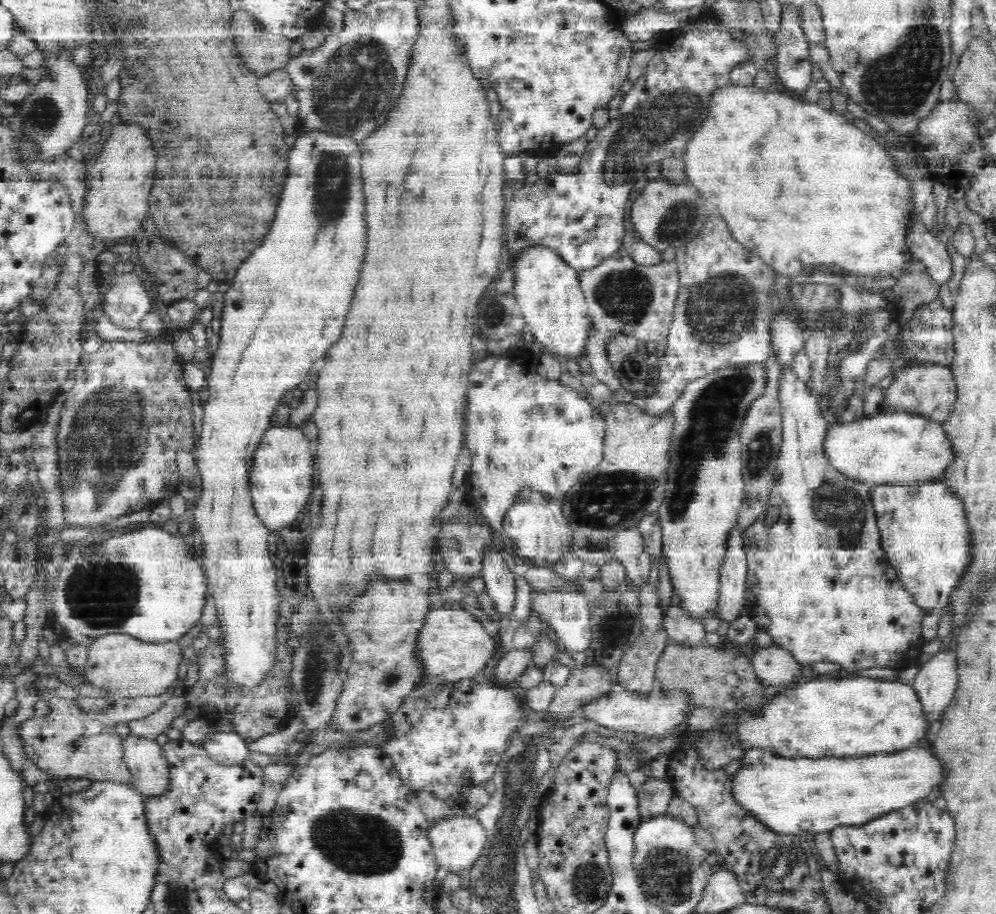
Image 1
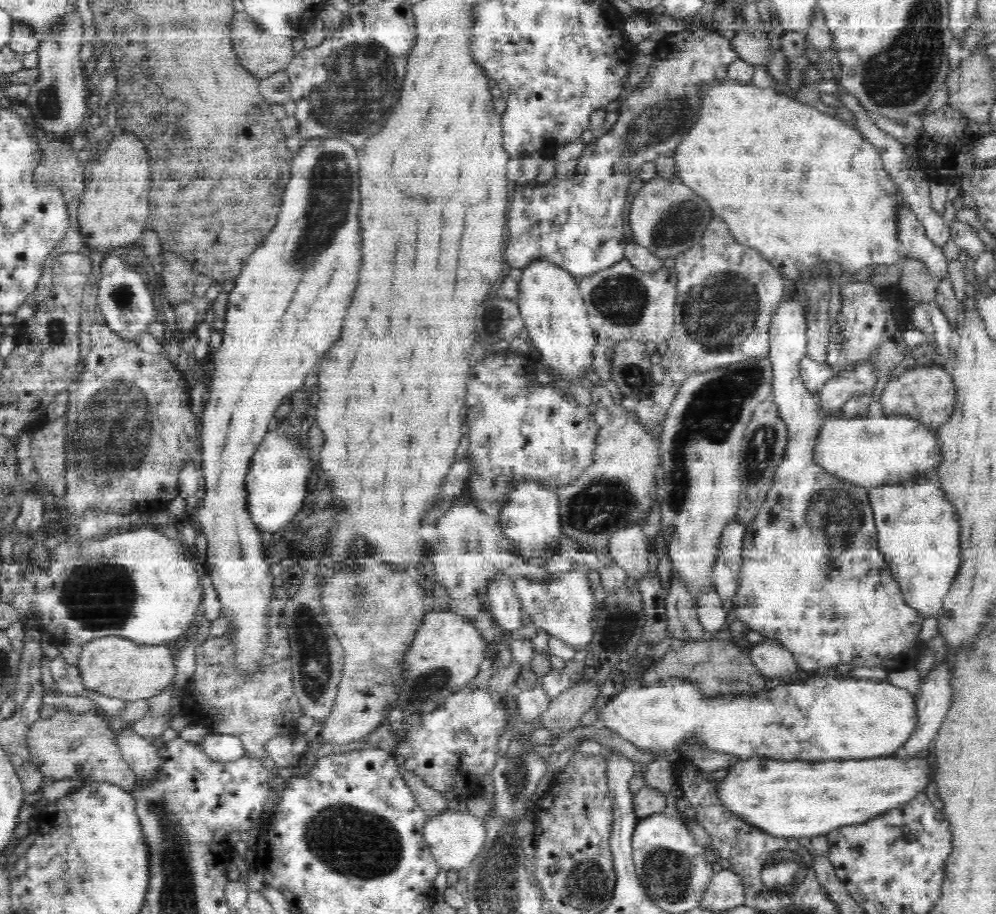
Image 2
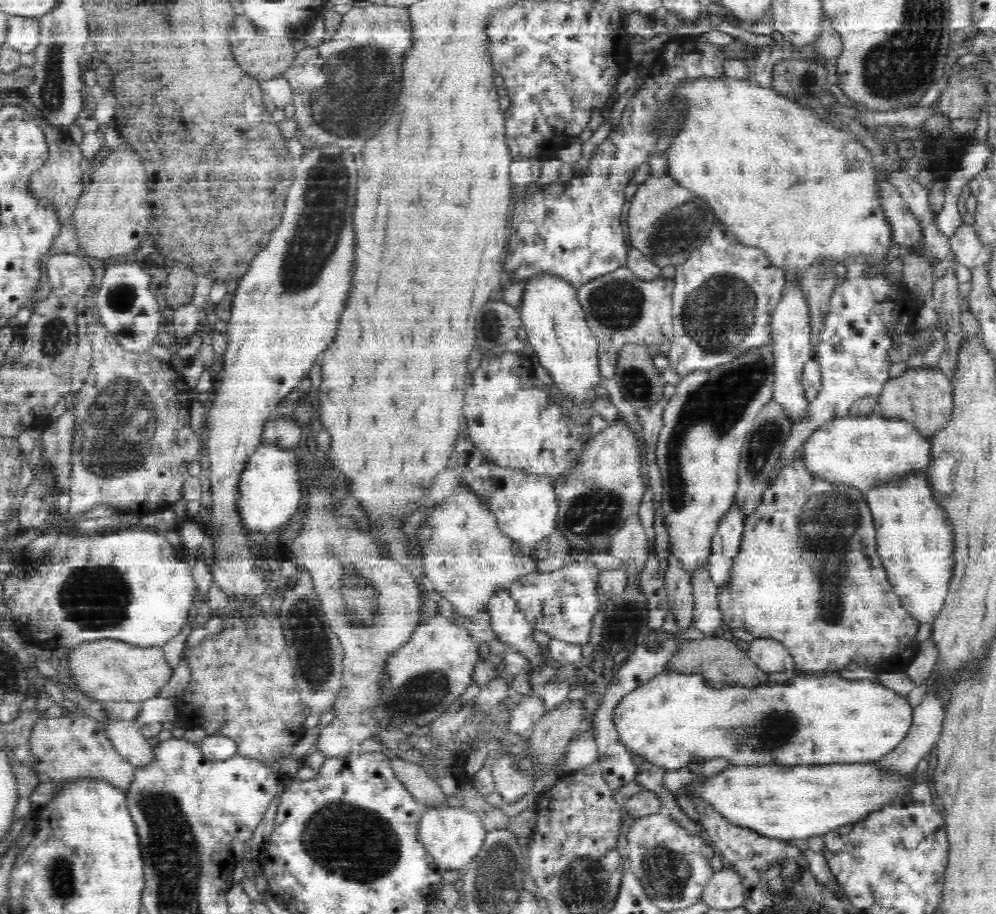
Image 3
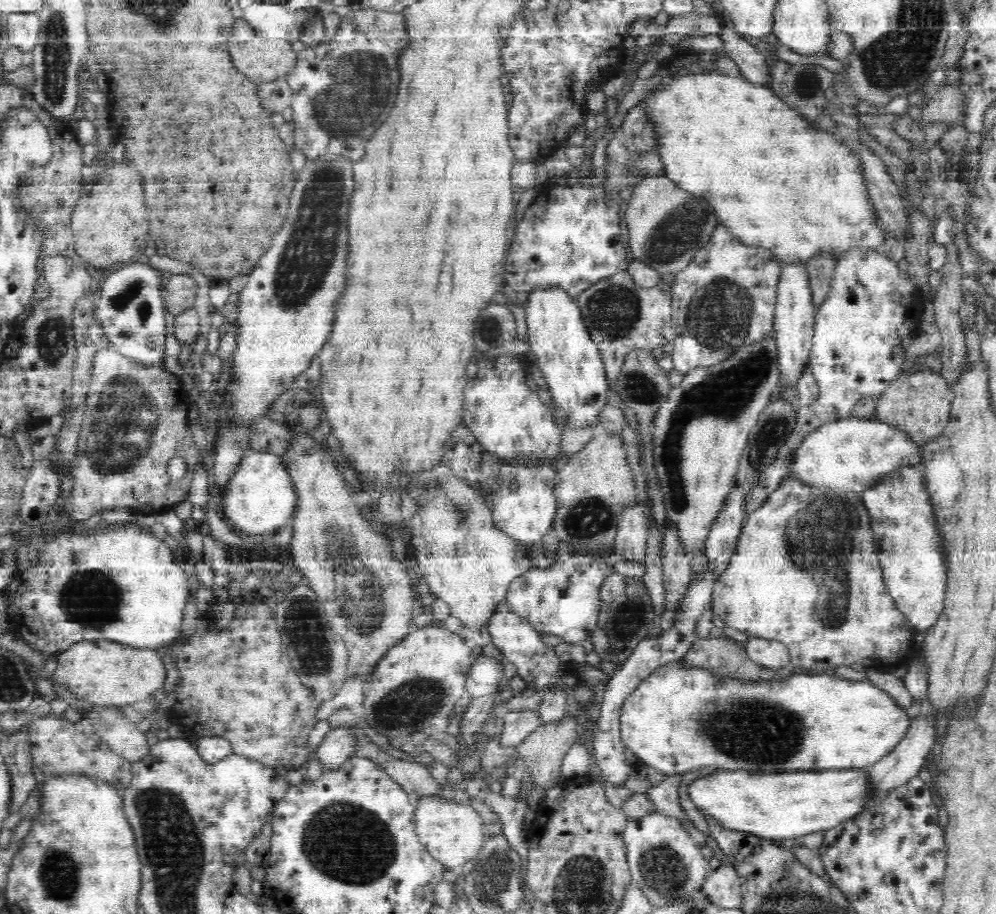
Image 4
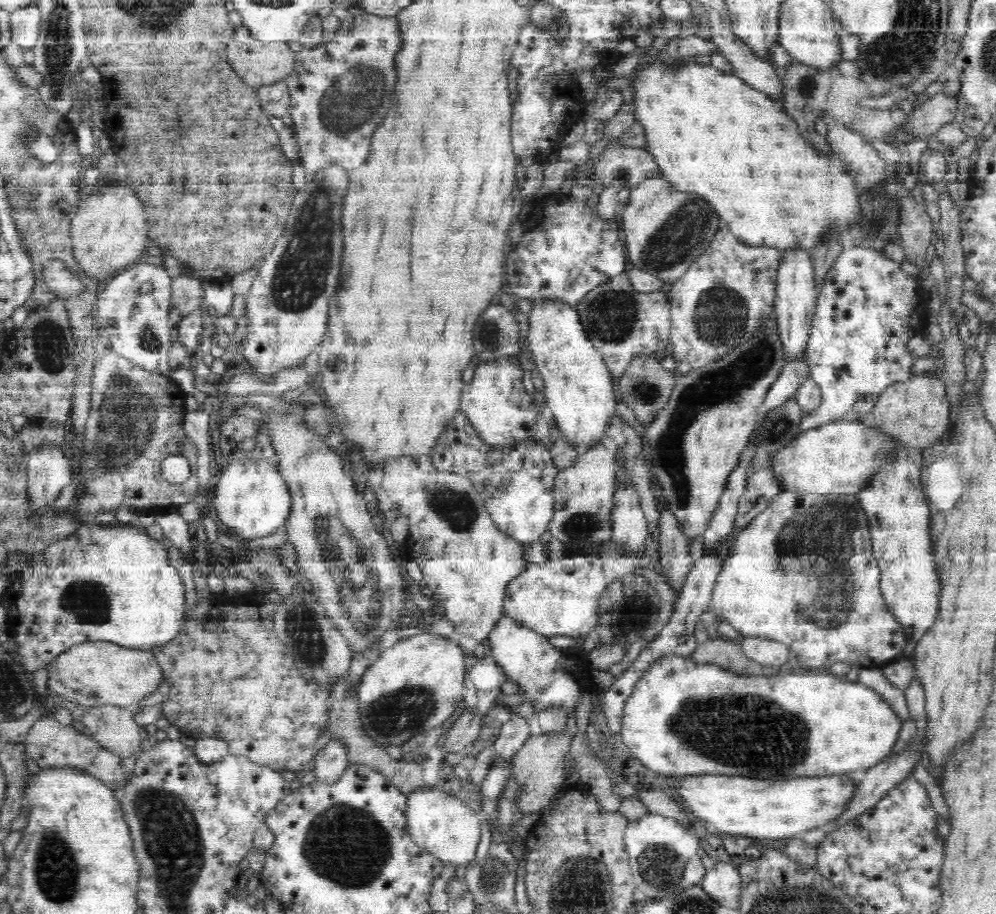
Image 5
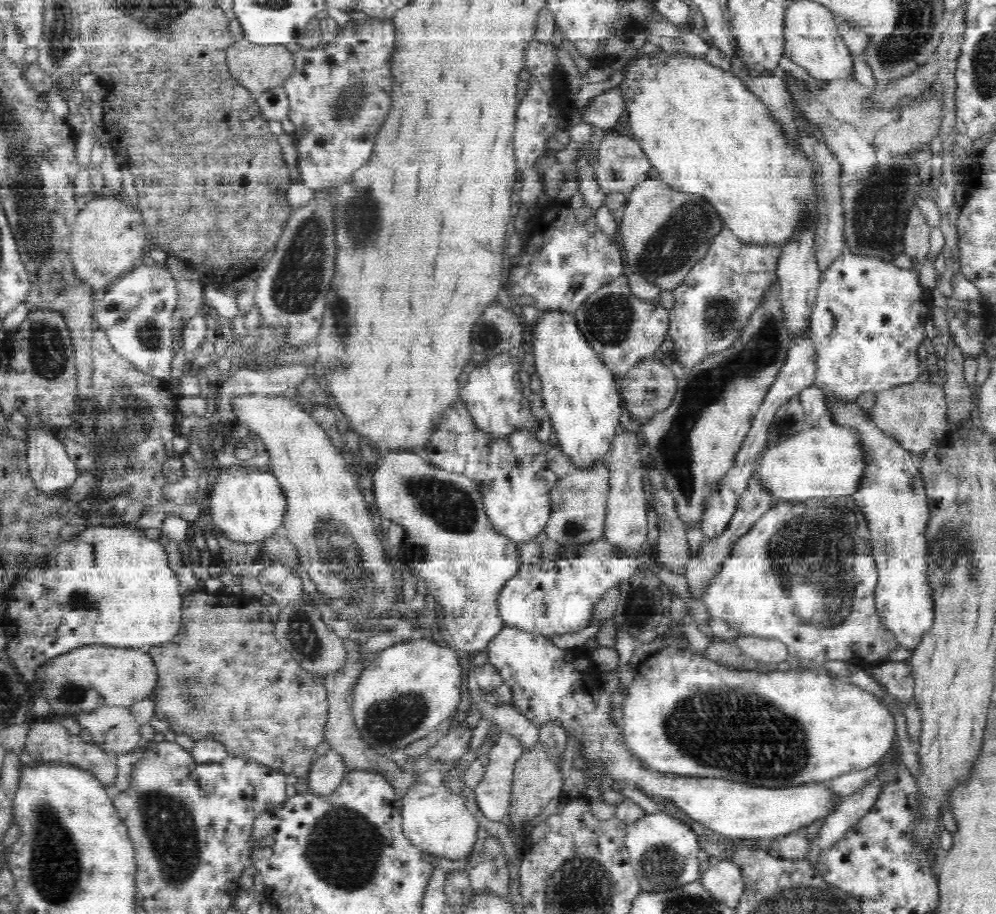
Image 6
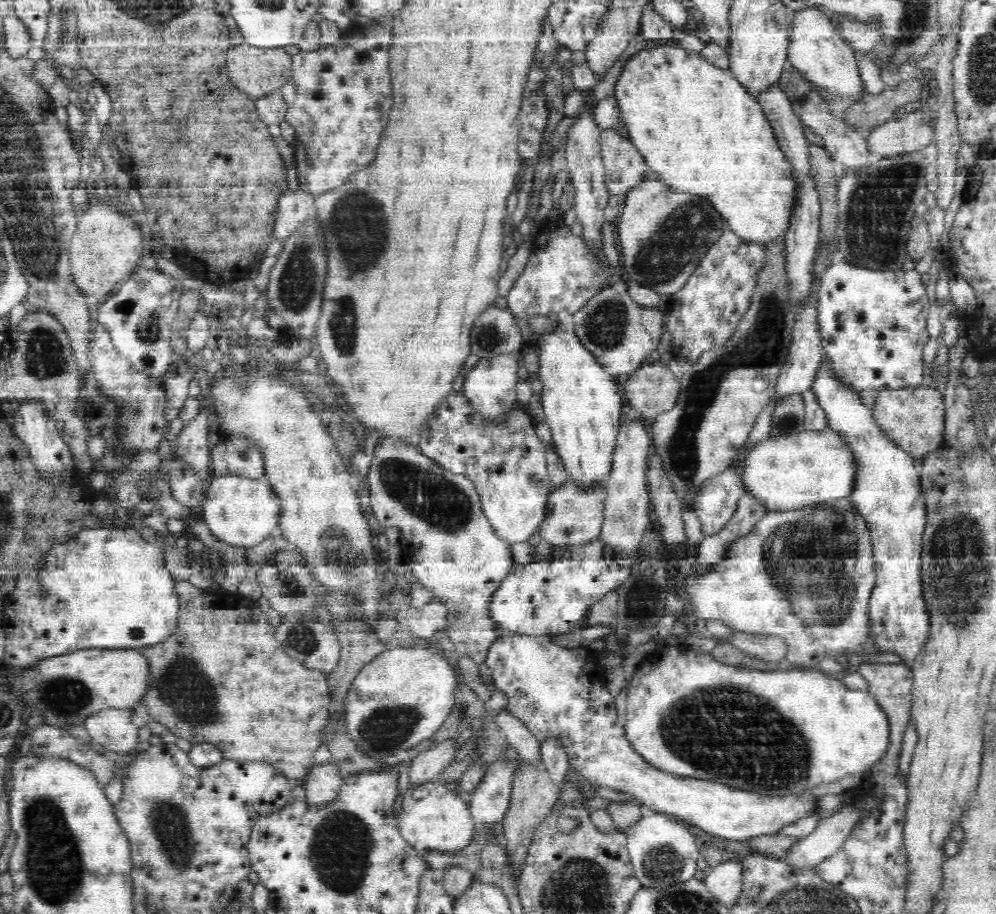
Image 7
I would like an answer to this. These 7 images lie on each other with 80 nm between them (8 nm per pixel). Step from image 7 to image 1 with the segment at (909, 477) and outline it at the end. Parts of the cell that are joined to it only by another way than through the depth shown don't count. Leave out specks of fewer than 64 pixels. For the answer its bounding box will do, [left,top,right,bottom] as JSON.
[872,480,974,612]

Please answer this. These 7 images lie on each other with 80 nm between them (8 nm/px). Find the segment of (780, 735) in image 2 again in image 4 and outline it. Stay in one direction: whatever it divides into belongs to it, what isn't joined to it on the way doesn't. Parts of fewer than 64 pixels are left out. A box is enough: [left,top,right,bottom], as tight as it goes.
[618,661,910,775]

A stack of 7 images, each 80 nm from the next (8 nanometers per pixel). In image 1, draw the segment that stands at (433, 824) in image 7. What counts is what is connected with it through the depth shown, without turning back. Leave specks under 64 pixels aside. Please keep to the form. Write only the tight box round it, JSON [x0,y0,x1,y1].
[429,812,487,873]

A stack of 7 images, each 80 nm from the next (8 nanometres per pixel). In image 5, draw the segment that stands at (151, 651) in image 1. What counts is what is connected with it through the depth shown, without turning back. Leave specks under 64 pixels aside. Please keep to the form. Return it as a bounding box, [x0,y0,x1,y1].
[46,640,165,708]

